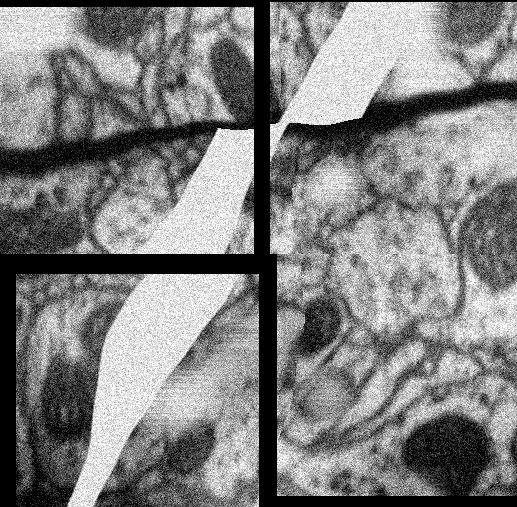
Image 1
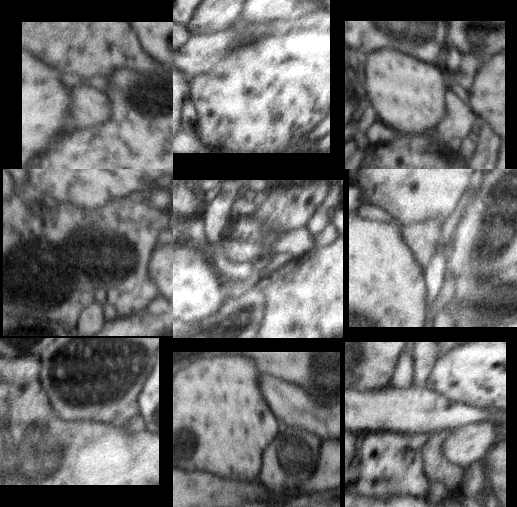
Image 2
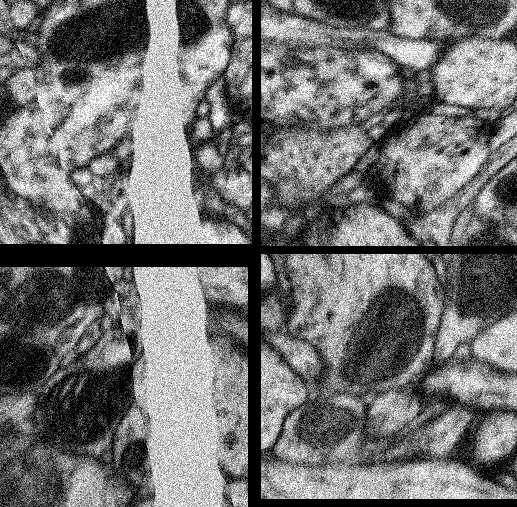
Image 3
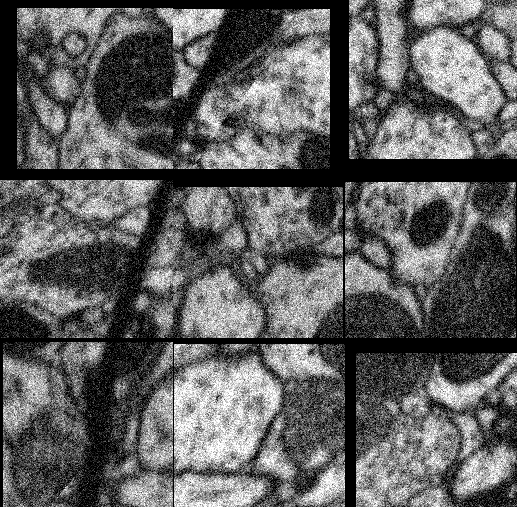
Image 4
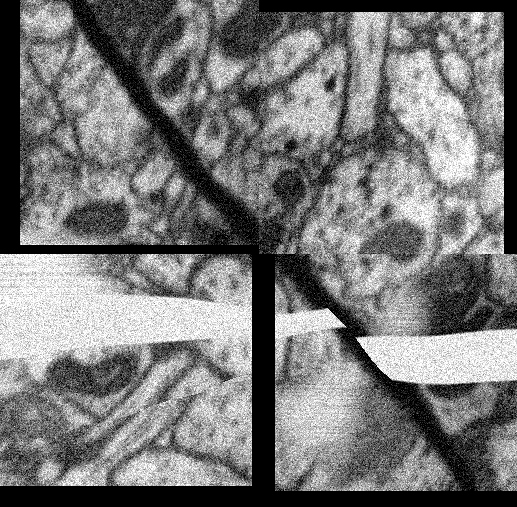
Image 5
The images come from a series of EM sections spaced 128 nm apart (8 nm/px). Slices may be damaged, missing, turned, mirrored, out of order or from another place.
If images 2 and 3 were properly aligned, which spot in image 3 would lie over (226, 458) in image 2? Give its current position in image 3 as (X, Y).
(230, 433)

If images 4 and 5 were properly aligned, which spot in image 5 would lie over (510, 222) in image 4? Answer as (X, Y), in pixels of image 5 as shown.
(468, 247)

